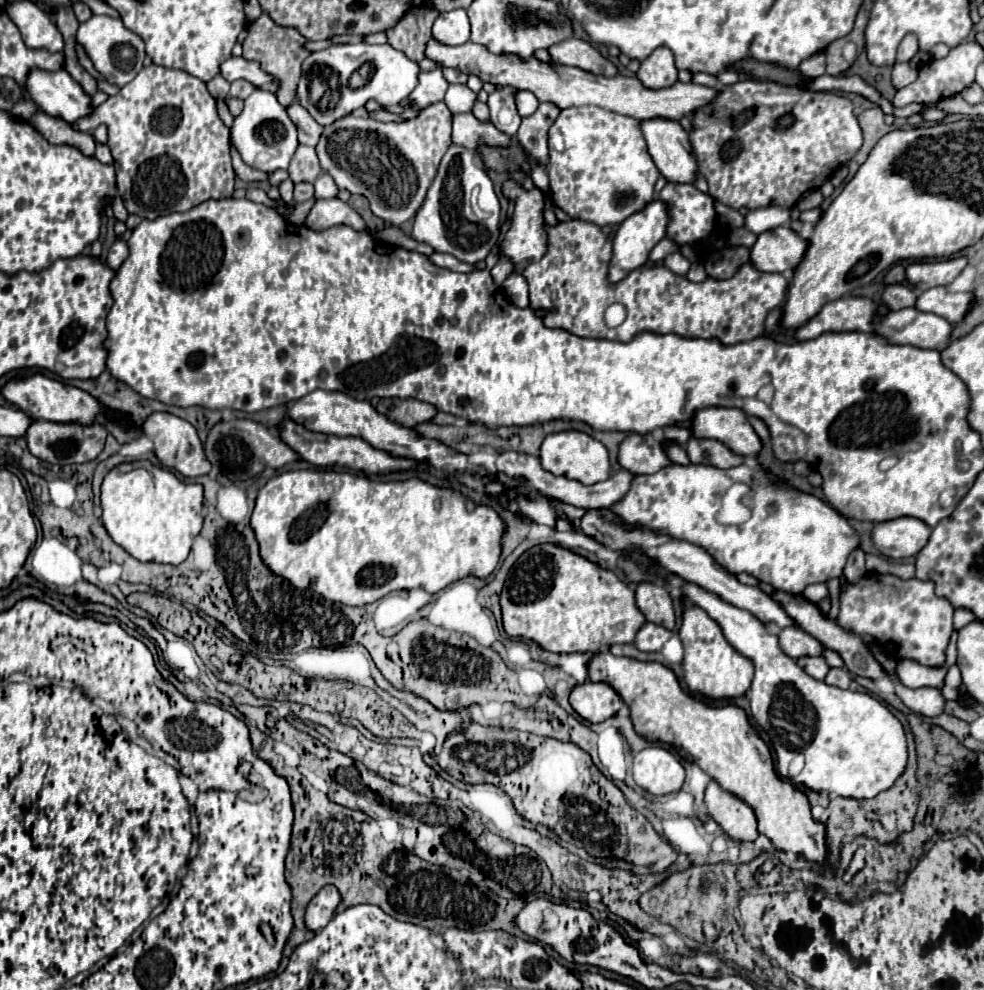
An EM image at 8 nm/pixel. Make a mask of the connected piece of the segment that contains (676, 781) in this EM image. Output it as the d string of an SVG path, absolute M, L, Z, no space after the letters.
M648 747L634 757L634 781L652 795L668 795L682 789L686 771L664 747Z

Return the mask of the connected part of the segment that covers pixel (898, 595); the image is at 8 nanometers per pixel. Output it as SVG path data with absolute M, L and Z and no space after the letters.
M868 573L860 583L848 585L846 591L840 593L840 613L836 621L860 637L872 635L896 657L912 659L926 667L942 667L946 663L946 647L954 631L952 615L952 603L936 595L932 581L904 581L894 575Z

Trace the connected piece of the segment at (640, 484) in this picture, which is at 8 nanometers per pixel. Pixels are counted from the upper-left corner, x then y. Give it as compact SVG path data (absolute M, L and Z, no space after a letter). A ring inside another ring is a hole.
M670 465L654 475L636 475L628 495L610 509L616 511L616 515L620 515L628 525L646 525L676 539L686 539L690 543L702 545L730 573L750 573L758 581L770 583L774 589L782 589L788 593L802 593L806 585L842 577L848 555L860 547L858 531L854 531L846 517L840 515L834 507L814 495L792 491L788 487L776 487L776 483L768 479L768 475L760 475L760 471L750 465L738 465L732 469L704 465ZM734 483L744 483L754 489L754 493L746 495L742 501L750 509L750 519L740 525L722 525L718 523L716 515L722 505L722 495Z

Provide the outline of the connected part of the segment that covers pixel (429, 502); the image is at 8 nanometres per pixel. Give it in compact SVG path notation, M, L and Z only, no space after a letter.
M298 469L298 471L286 471L282 475L272 477L256 497L256 507L252 511L252 521L250 521L256 539L260 543L260 555L264 563L270 567L270 571L276 571L276 575L282 575L288 579L292 585L298 589L308 589L312 587L316 593L326 597L328 601L344 603L344 605L366 605L374 603L380 597L384 597L390 591L400 591L400 589L418 589L422 587L428 593L438 593L450 583L464 579L468 575L474 575L478 579L486 579L498 565L500 553L502 553L502 539L506 533L506 523L504 519L490 507L490 505L476 505L474 511L468 511L468 497L464 497L460 491L454 489L444 489L436 487L428 481L422 481L418 477L406 479L406 481L376 481L370 479L362 473L352 473L352 471L334 471L334 469Z

